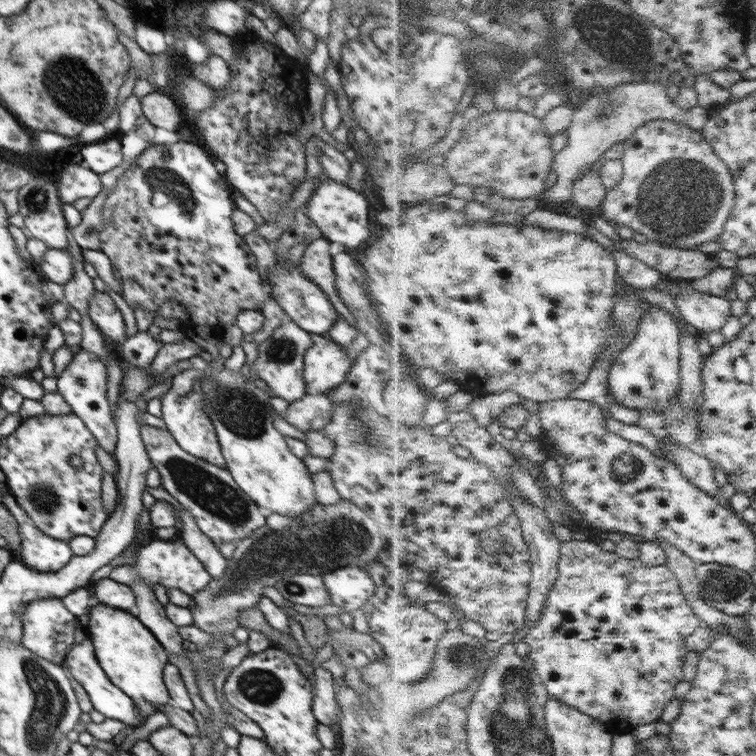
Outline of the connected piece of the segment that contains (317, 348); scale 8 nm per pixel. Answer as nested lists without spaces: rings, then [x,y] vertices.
[[[327,334],[323,337],[324,340],[313,342],[312,346],[305,352],[304,382],[308,386],[308,395],[311,394],[312,390],[327,394],[331,389],[336,388],[346,378],[353,363],[353,360],[348,356],[347,348],[332,342]]]

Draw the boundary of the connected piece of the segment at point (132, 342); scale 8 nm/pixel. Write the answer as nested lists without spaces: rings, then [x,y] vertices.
[[[137,331],[117,347],[119,360],[139,366],[149,367],[158,354],[161,343],[156,341],[148,331]]]

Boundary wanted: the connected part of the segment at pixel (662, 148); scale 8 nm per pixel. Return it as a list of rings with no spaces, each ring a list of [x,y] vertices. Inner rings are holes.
[[[654,119],[640,126],[625,140],[625,179],[617,188],[609,190],[602,214],[620,226],[630,226],[649,240],[672,247],[696,249],[702,242],[717,241],[726,231],[726,223],[738,202],[737,181],[729,164],[717,153],[705,133],[694,127],[670,119]]]

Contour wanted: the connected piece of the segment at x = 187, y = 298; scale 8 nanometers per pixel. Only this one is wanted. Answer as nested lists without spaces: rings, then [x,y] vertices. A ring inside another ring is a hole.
[[[178,141],[174,142],[174,144],[160,144],[148,147],[136,158],[126,172],[118,178],[116,185],[110,190],[111,192],[107,195],[101,210],[104,230],[99,234],[99,250],[108,255],[110,263],[118,268],[118,274],[120,274],[123,282],[123,298],[130,305],[130,308],[139,307],[148,310],[154,317],[162,316],[162,318],[168,320],[179,320],[182,324],[194,324],[194,326],[206,324],[206,326],[213,328],[217,334],[221,334],[225,326],[236,324],[236,315],[240,311],[261,310],[265,300],[270,298],[268,287],[262,286],[262,280],[258,270],[256,270],[256,257],[246,245],[244,238],[238,236],[236,230],[234,230],[231,216],[236,206],[231,195],[232,189],[226,183],[223,175],[218,173],[213,159],[204,147],[190,141]]]

